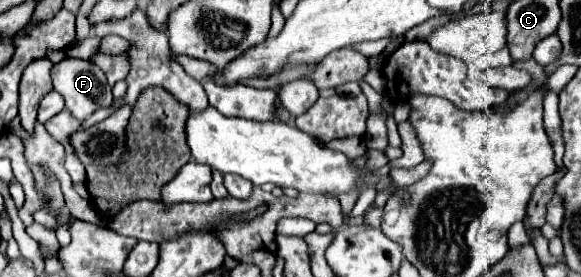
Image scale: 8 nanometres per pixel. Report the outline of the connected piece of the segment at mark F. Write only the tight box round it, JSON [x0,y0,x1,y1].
[50,57,112,119]

